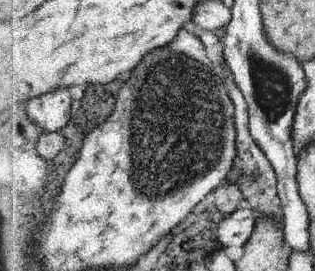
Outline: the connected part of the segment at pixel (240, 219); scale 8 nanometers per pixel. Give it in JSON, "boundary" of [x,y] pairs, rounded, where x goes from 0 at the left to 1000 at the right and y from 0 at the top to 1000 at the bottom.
{"boundary":[[[790,756],[768,764],[740,793],[708,808],[692,852],[692,886],[727,926],[743,915],[775,919],[810,863],[816,819],[813,779]]]}

